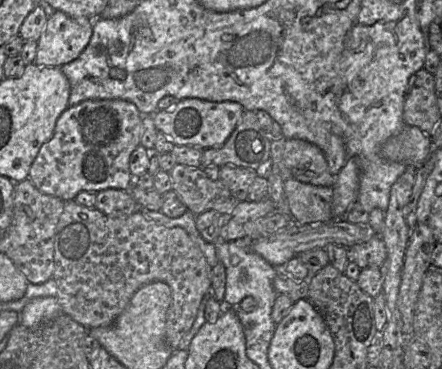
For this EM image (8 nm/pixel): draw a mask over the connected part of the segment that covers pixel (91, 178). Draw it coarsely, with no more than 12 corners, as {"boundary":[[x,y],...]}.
{"boundary":[[120,99],[69,106],[28,180],[64,202],[130,191],[142,116]]}

